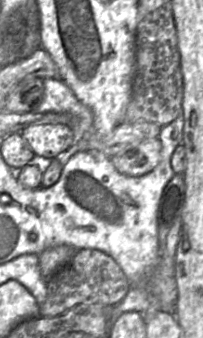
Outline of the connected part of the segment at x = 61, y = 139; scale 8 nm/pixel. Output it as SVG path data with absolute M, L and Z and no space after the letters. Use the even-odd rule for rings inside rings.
M31 124L20 134L40 164L63 158L75 142L73 131L63 124Z

